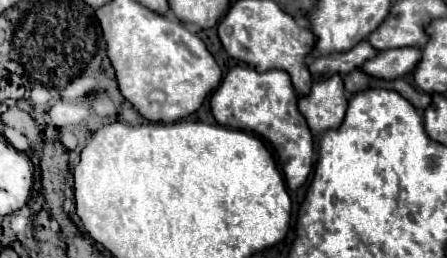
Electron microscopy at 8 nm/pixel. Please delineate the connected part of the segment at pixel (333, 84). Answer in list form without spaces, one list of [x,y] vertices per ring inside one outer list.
[[[341,75],[315,79],[311,93],[299,101],[299,111],[307,119],[313,135],[339,127],[347,111],[347,99]]]

